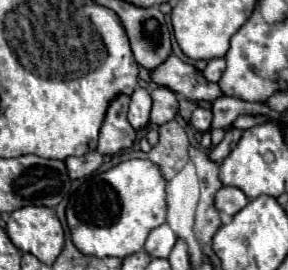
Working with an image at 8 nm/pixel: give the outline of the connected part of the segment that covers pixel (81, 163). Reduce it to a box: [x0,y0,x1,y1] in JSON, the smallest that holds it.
[65,151,103,179]

